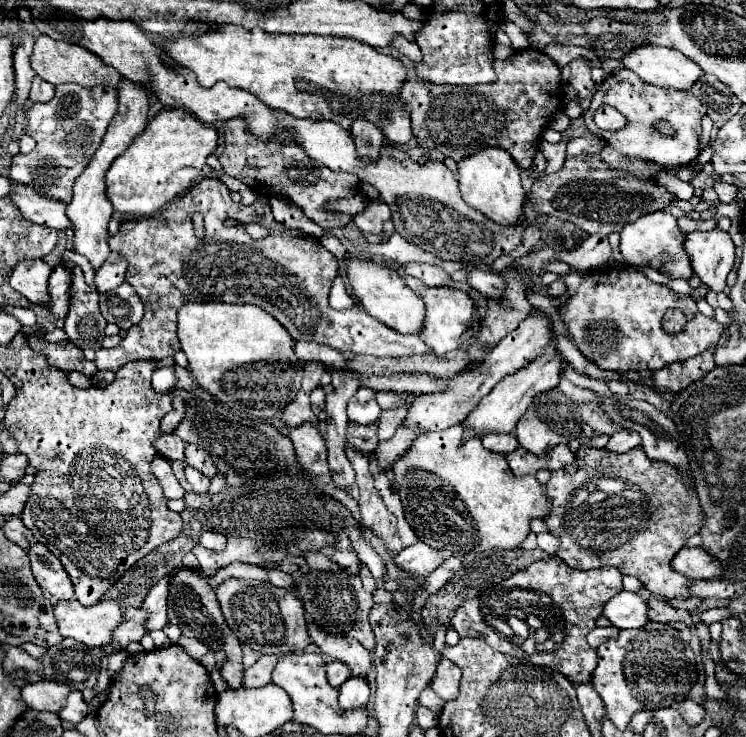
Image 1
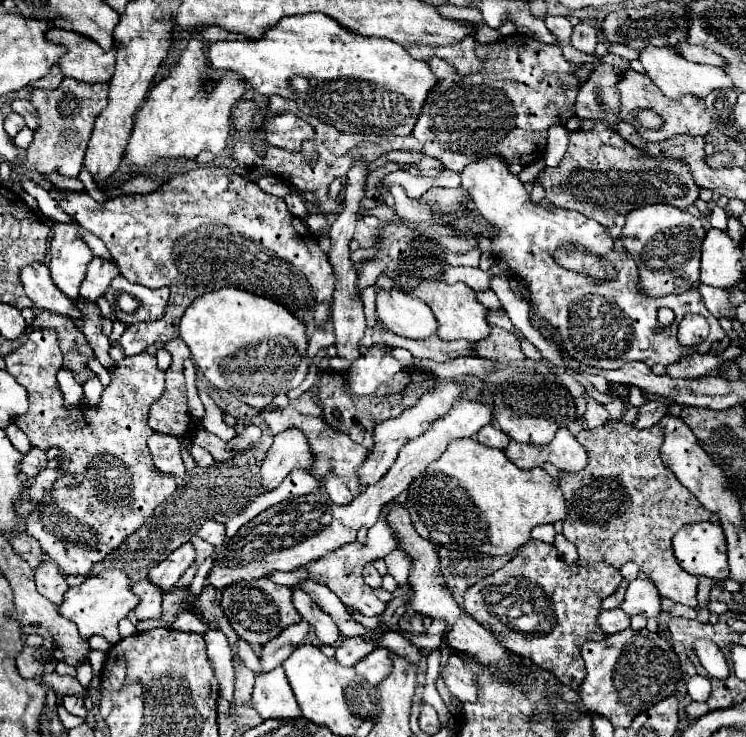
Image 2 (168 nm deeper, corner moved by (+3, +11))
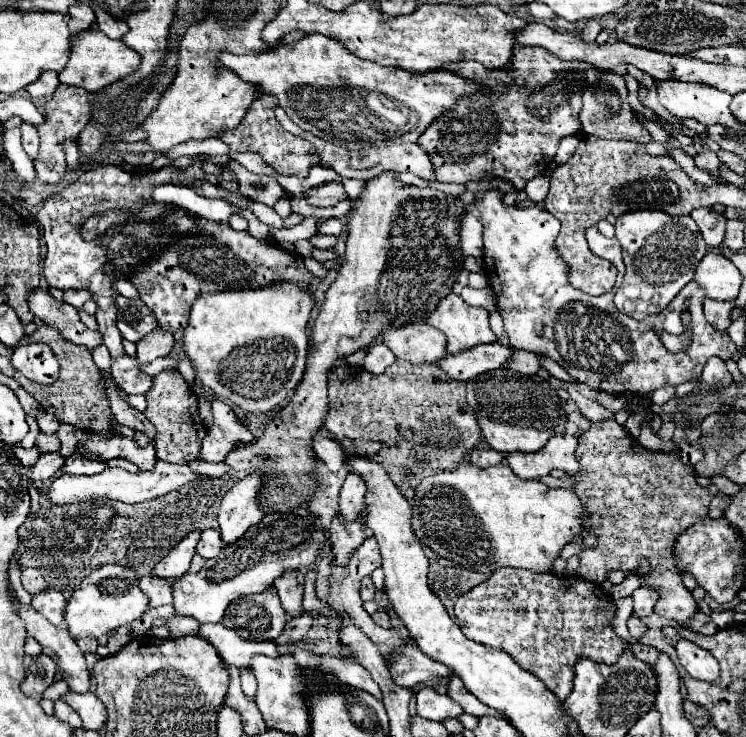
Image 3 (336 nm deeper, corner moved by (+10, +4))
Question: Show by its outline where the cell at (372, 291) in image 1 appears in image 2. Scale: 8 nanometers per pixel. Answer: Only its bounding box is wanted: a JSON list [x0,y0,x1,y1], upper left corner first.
[376,287,438,339]

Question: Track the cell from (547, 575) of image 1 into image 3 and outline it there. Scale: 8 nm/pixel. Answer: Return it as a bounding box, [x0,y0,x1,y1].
[455,568,657,702]

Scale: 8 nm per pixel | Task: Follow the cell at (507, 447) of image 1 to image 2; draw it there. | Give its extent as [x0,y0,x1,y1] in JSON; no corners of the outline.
[476,423,510,449]

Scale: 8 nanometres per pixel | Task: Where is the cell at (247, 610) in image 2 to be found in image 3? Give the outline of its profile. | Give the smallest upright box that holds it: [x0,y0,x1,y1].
[223,586,287,640]

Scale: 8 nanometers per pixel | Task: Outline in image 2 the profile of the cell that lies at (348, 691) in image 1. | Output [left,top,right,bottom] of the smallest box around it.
[354,649,392,685]

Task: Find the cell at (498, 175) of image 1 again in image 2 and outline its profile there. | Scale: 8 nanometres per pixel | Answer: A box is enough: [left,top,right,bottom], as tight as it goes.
[460,157,726,369]

